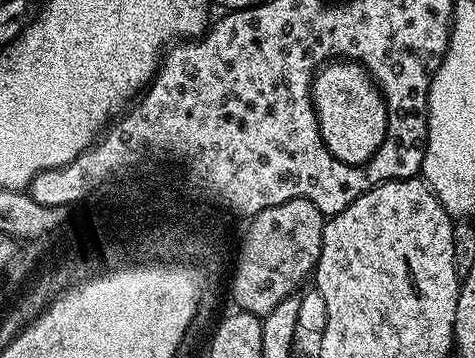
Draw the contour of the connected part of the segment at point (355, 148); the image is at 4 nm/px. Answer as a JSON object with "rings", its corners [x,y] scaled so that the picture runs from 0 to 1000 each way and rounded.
{"rings":[[[707,165],[682,179],[661,207],[657,277],[674,377],[709,447],[760,464],[796,422],[819,335],[813,288],[777,201],[758,176]]]}

